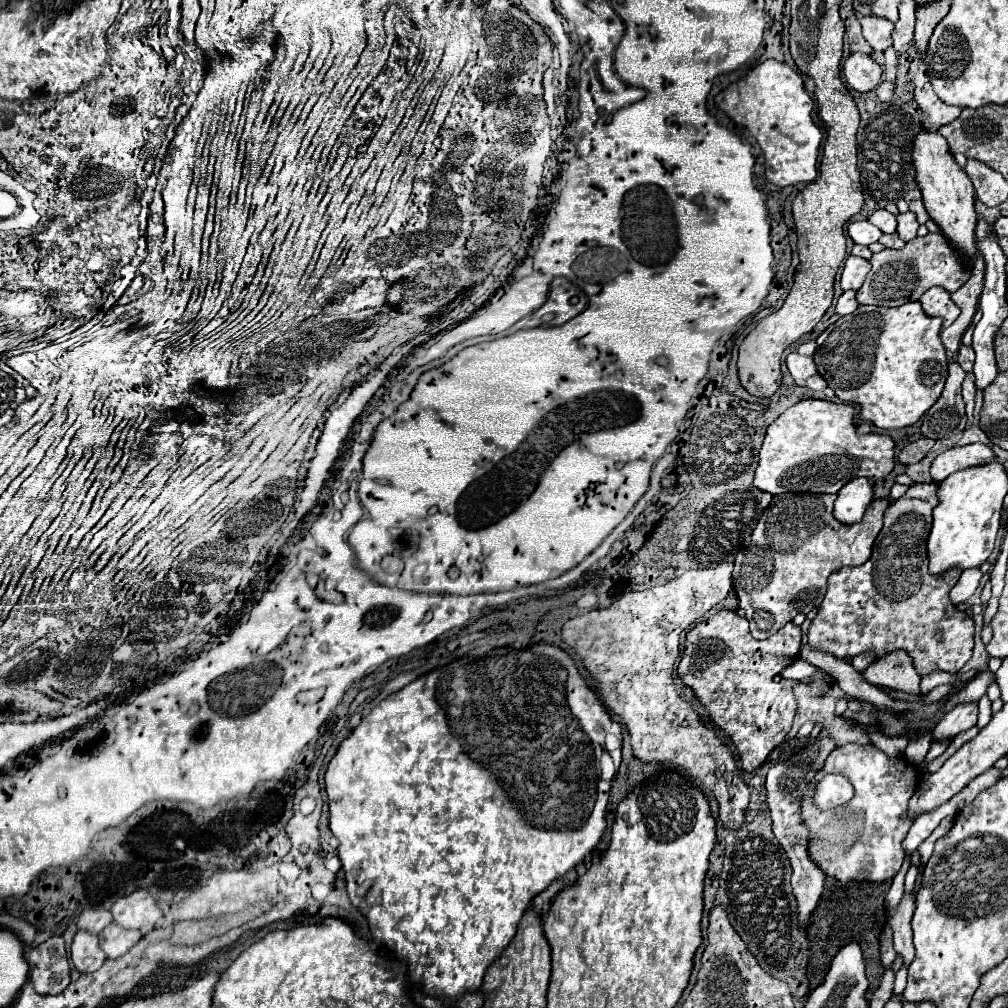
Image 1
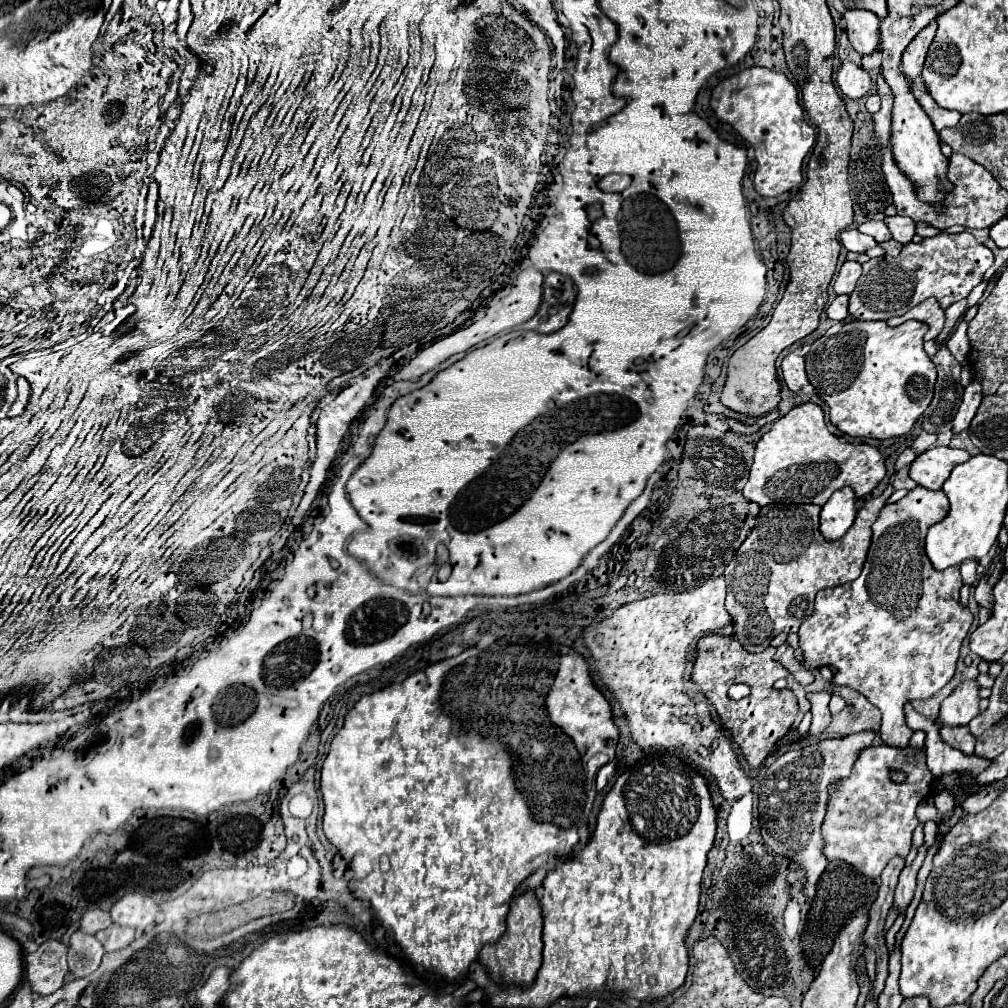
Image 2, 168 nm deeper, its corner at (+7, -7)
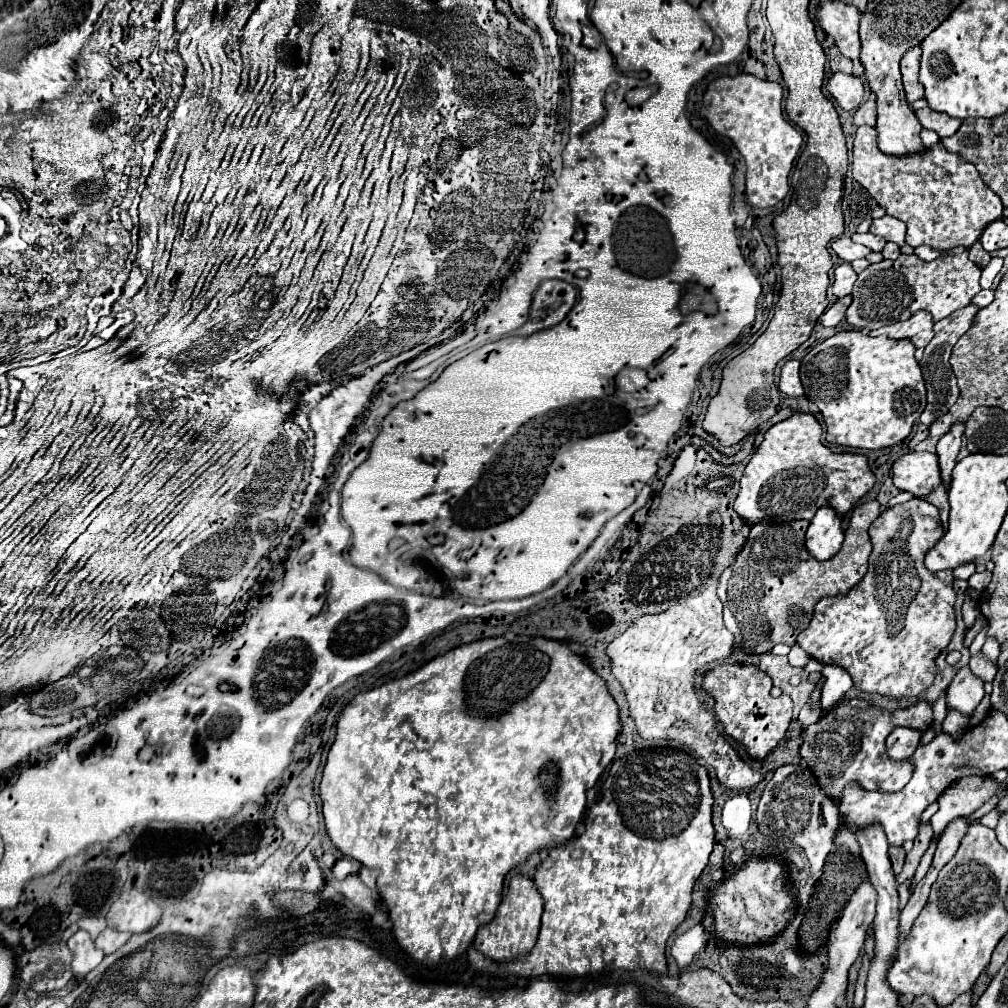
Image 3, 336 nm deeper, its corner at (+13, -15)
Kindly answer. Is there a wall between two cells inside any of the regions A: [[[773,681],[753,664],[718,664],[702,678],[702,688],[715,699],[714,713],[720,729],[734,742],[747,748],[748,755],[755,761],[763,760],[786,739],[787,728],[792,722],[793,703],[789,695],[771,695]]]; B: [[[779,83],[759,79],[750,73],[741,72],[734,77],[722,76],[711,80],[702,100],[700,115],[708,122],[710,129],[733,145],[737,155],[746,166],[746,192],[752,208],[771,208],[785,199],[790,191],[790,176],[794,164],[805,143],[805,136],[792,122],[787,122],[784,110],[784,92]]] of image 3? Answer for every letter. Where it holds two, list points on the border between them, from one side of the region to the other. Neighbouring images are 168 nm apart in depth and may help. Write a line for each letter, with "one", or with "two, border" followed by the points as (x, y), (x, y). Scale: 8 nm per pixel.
A: one
B: one

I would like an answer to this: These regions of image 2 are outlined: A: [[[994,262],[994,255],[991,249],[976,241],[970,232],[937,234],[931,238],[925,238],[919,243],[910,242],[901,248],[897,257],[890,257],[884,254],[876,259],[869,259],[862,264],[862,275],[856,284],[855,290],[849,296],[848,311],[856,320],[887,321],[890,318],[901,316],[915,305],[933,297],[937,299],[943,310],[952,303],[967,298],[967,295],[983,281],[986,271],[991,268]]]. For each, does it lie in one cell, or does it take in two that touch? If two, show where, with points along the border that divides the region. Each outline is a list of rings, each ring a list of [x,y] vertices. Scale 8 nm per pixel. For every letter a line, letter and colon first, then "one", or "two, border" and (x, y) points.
A: one

